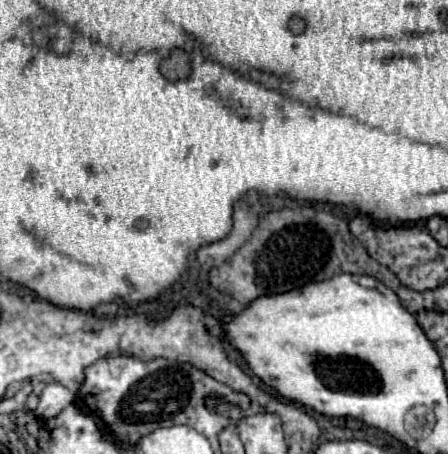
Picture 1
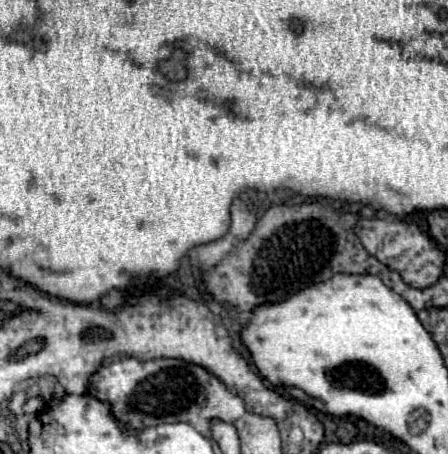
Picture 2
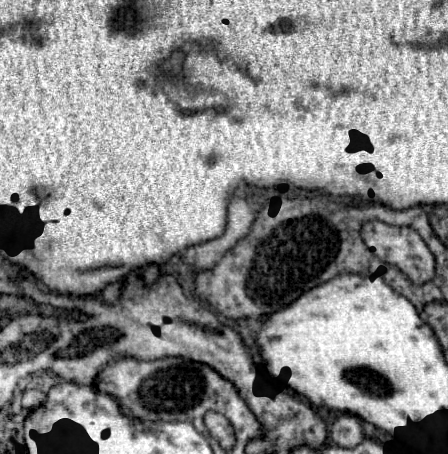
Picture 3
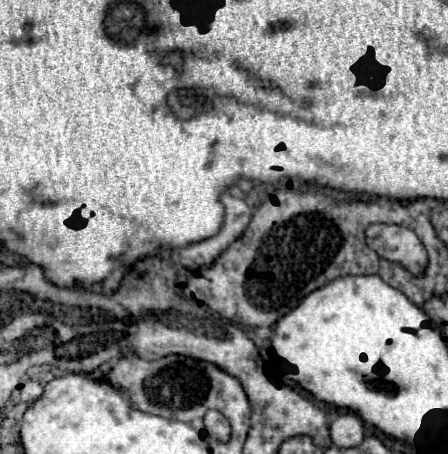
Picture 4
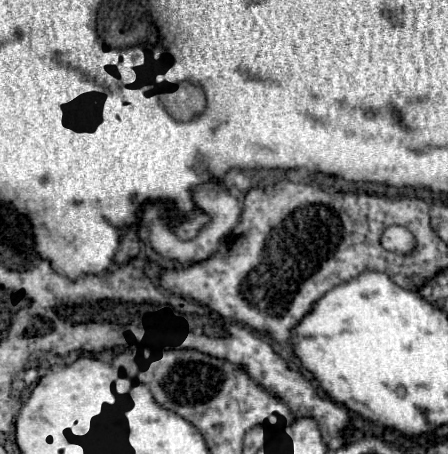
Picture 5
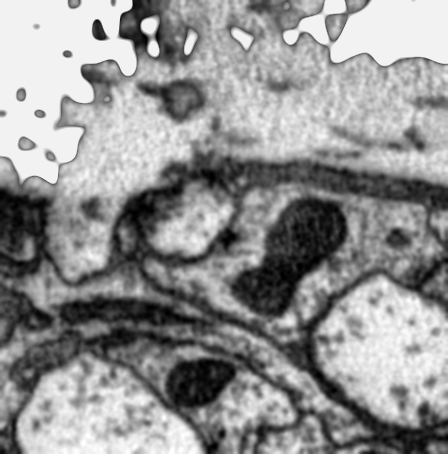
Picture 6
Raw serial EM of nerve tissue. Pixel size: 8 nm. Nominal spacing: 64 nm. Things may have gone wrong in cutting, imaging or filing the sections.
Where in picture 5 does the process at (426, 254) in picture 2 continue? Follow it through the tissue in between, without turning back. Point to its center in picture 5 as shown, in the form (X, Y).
(397, 239)

